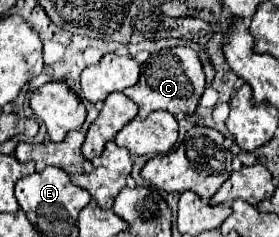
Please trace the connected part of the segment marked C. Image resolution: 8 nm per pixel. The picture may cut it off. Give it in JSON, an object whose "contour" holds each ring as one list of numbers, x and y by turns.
{"contour":[[171,47,155,53,141,69,141,79,133,87,127,87,123,93,133,99,139,107,139,117,145,119,157,109,165,109,173,115,177,113,195,113,197,103,205,89,205,73,197,53,189,47]]}

